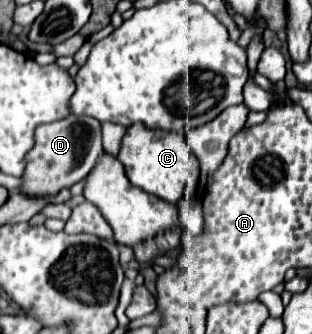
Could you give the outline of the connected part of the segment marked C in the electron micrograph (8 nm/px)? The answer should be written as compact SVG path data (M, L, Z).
M132 124L130 128L126 128L126 134L122 136L118 160L124 164L126 176L134 186L166 202L176 204L180 198L194 196L196 192L198 172L200 172L198 160L188 148L184 134L152 130L152 128L146 128L144 124Z

